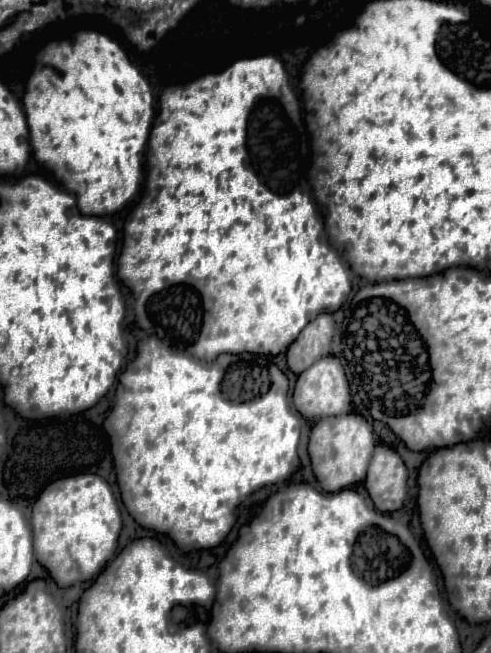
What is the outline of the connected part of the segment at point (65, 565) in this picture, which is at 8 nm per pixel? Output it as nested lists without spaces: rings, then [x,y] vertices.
[[[77,474],[59,478],[43,488],[35,500],[31,524],[37,562],[65,588],[95,578],[111,560],[121,532],[121,514],[109,484],[101,476]]]

